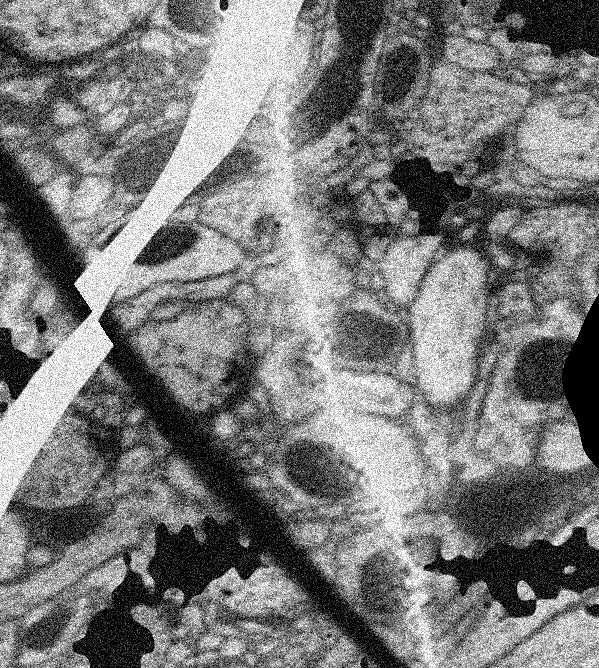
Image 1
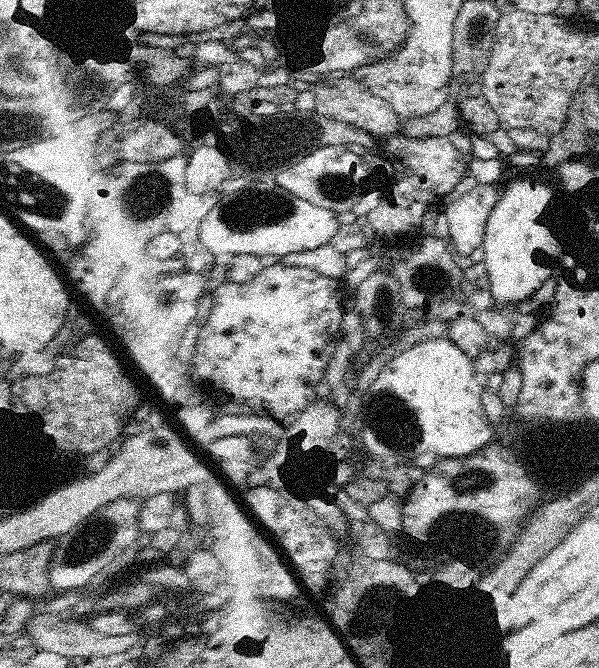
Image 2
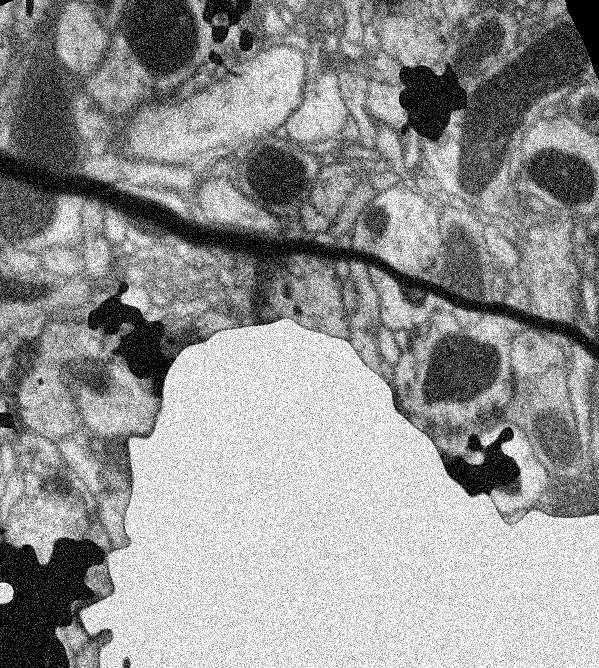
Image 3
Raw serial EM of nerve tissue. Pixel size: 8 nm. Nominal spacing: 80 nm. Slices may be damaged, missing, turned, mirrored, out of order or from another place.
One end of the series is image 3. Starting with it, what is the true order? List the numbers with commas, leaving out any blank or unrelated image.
3, 1, 2

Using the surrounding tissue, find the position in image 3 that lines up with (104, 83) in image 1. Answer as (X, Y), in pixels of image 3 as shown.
(562, 300)

